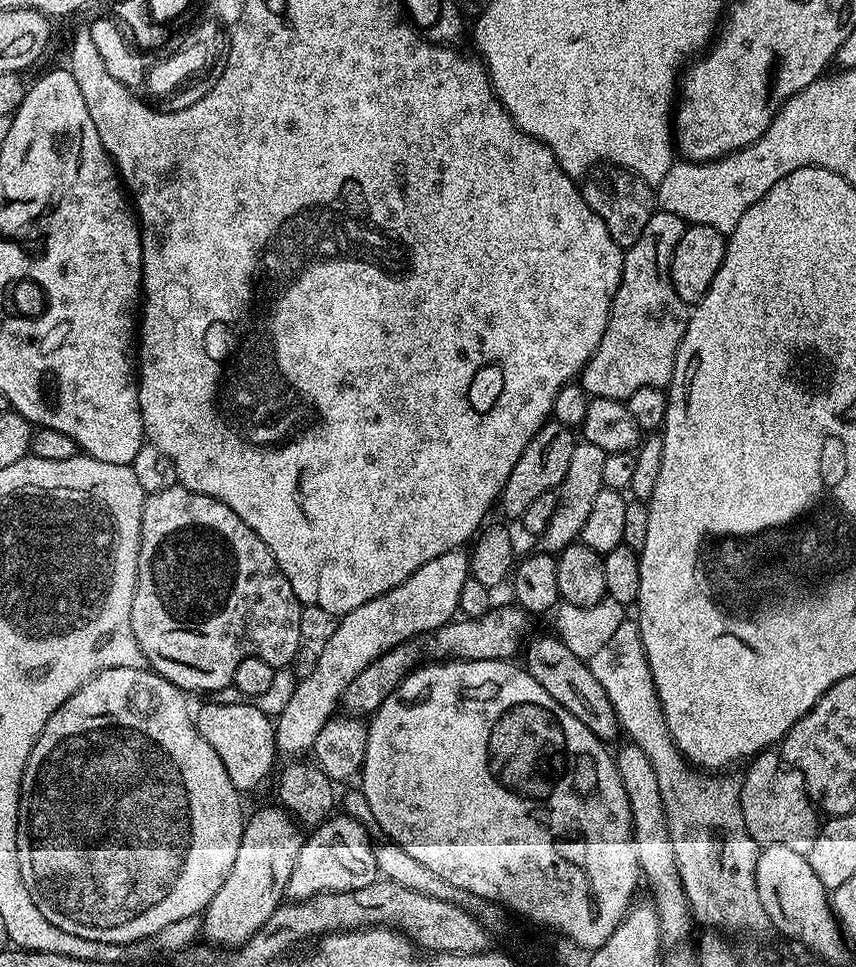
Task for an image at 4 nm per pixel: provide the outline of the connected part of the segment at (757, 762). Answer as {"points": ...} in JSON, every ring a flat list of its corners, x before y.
{"points":[[765,750,751,757,748,773,742,776,740,805,744,829,760,846,786,846,789,850,807,853,814,846,818,831,817,809,814,807,804,779,787,767,776,750]]}

